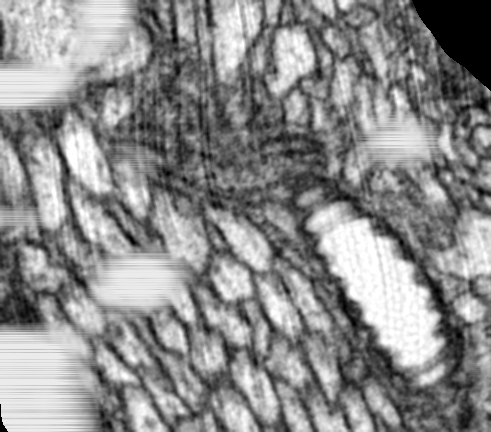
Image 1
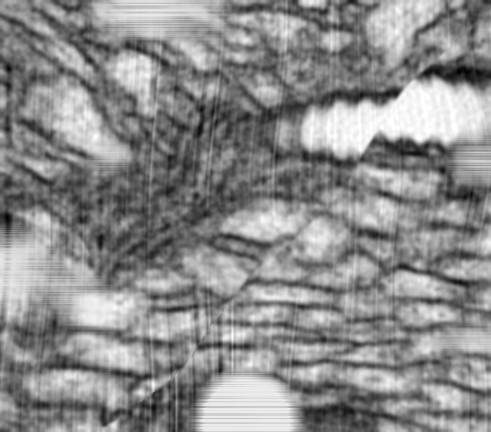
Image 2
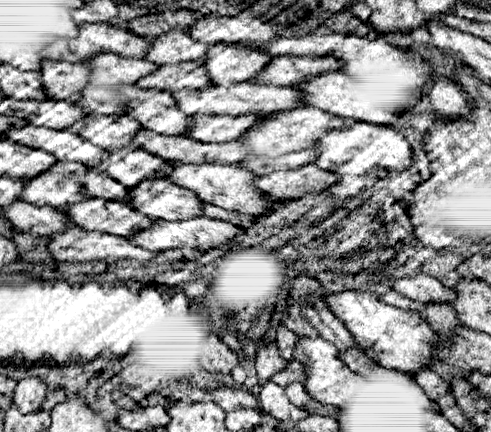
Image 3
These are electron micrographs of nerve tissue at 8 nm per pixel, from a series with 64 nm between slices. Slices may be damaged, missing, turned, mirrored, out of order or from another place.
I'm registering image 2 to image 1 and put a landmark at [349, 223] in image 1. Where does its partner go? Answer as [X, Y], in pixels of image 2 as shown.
[304, 118]

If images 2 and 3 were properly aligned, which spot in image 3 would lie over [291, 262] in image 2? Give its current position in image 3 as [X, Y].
[207, 185]

